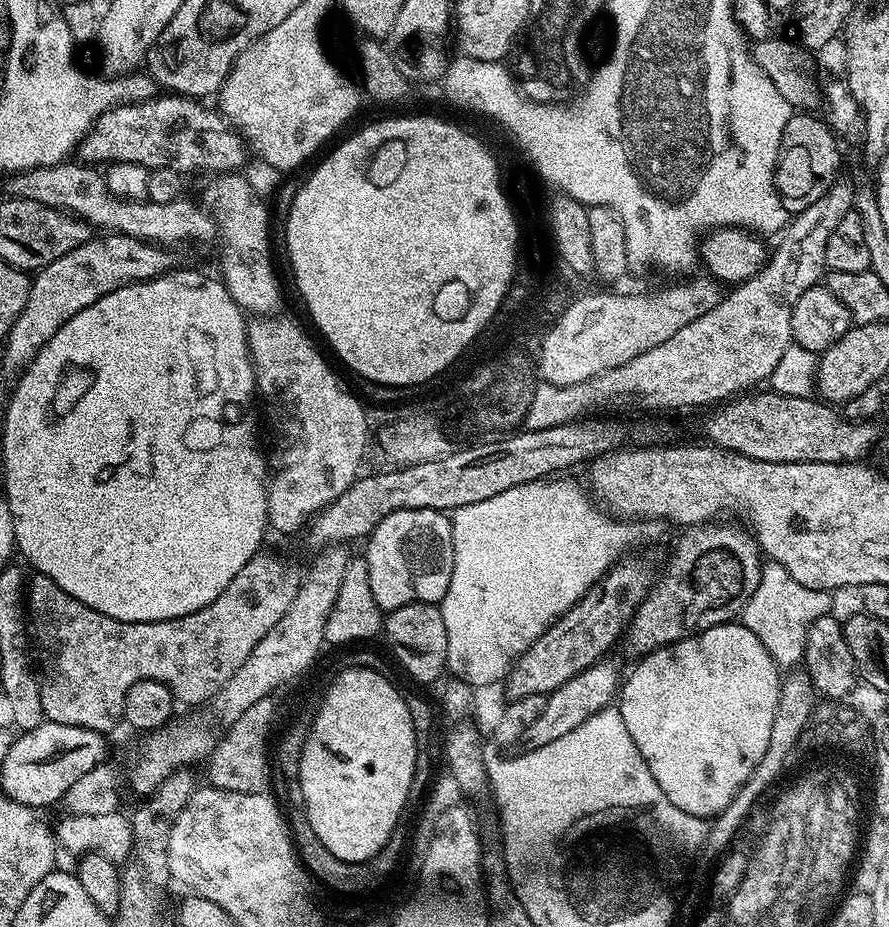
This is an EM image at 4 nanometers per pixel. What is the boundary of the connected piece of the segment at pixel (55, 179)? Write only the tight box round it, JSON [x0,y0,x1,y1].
[7,162,218,246]

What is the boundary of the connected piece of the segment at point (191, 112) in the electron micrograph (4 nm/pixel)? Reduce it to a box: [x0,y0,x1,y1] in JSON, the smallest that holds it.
[82,94,250,174]

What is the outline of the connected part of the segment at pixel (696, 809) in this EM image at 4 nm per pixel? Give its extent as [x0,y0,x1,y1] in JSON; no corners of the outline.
[618,622,781,818]

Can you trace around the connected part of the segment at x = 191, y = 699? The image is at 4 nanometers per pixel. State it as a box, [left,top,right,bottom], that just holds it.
[26,550,302,734]

